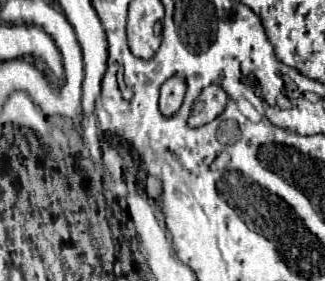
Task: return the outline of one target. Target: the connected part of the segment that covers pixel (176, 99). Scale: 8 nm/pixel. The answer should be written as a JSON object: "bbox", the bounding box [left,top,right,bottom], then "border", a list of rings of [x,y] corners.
{"bbox":[159,76,187,116],"border":[[[171,76],[169,80],[165,80],[165,84],[161,86],[161,98],[159,98],[159,110],[163,116],[173,116],[181,108],[185,88],[187,86],[181,76]]]}

